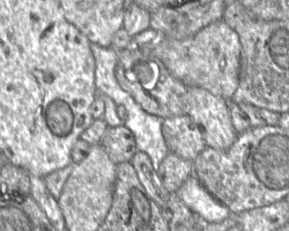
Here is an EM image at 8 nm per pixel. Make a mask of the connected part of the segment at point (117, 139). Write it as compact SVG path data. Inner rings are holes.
M124 125L109 127L100 144L115 164L130 162L137 151L134 135Z

